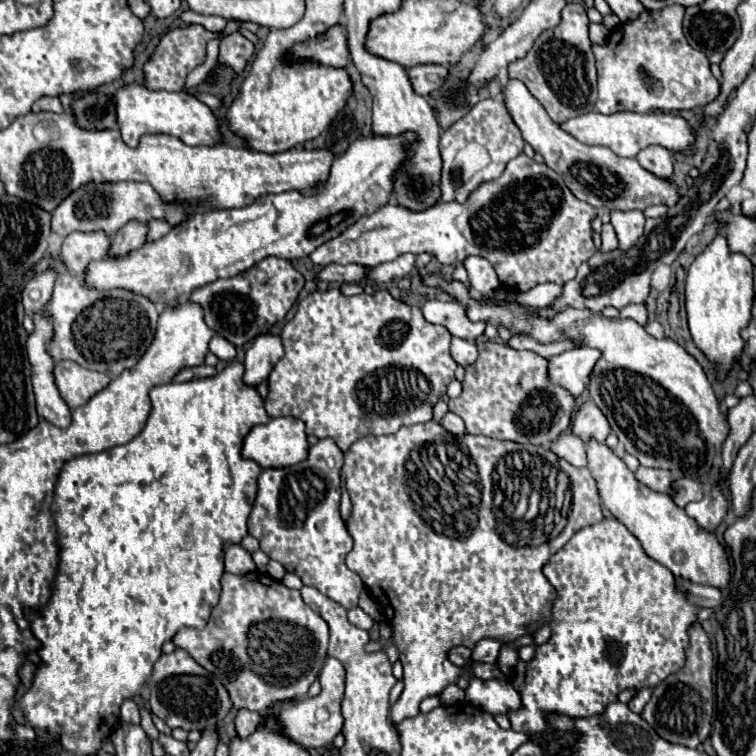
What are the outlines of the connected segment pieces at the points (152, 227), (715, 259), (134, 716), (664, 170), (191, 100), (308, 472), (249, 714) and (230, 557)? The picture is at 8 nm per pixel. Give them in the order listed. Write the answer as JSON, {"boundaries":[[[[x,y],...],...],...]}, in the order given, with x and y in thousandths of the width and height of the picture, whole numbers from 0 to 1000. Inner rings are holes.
{"boundaries":[[[[201,290],[201,295],[196,295],[196,319],[206,319],[206,316],[214,316],[220,308],[225,306],[225,300],[222,300],[222,295],[217,295],[217,292],[204,292]]],[[[955,308],[944,313],[944,319],[918,343],[918,348],[910,356],[907,369],[907,411],[910,411],[910,430],[915,448],[923,462],[931,464],[931,470],[950,480],[950,493],[966,488],[971,483],[971,472],[981,464],[984,448],[979,446],[979,438],[992,427],[995,422],[995,396],[997,396],[997,351],[995,345],[981,335],[968,335],[963,329],[963,319]]],[[[164,925],[161,935],[159,935],[159,951],[164,956],[185,956],[185,943],[183,943],[177,925]]],[[[860,192],[860,194],[849,197],[841,205],[841,213],[854,226],[860,226],[862,231],[868,231],[873,237],[881,237],[881,239],[889,239],[889,218],[892,218],[892,210],[889,210],[889,202],[881,200],[878,194]]],[[[167,112],[156,118],[151,126],[156,165],[161,173],[161,184],[169,194],[180,194],[188,179],[196,176],[220,176],[241,184],[249,192],[288,192],[291,179],[291,157],[280,149],[275,139],[251,126],[249,120],[225,123],[225,120],[196,120],[188,112]]],[[[426,581],[410,591],[410,602],[399,612],[376,620],[347,620],[341,657],[328,684],[328,705],[344,716],[357,739],[392,758],[402,774],[421,779],[455,806],[466,806],[474,800],[481,771],[455,745],[468,716],[450,684],[450,618],[452,597],[439,581]]],[[[317,938],[317,940],[315,940],[315,948],[312,948],[315,975],[317,975],[317,978],[325,978],[328,972],[333,972],[333,970],[347,959],[349,951],[352,951],[352,946],[347,946],[347,943],[336,943],[336,940],[323,940],[323,938]]],[[[304,721],[299,726],[296,750],[302,758],[310,758],[310,761],[325,761],[325,758],[339,755],[339,747],[336,747],[331,731],[325,726],[320,726],[317,721]]]]}

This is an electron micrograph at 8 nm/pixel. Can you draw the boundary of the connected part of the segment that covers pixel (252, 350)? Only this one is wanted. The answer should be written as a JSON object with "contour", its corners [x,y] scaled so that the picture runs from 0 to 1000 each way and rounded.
{"contour":[[[362,440],[341,443],[325,464],[323,507],[341,509],[344,504],[349,504],[357,496],[362,480],[373,470],[376,470],[376,456],[370,443],[362,443]]]}

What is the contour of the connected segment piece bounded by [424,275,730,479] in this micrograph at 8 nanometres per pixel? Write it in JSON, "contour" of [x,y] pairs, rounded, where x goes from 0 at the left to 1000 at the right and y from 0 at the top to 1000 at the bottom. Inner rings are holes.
{"contour":[[[569,364],[561,374],[585,380],[590,388],[601,390],[603,398],[616,401],[616,414],[624,425],[669,430],[675,438],[701,443],[714,454],[762,446],[767,456],[794,462],[796,475],[780,496],[780,525],[804,554],[825,594],[839,602],[847,615],[881,620],[894,634],[899,628],[921,634],[939,626],[939,591],[942,604],[955,602],[955,589],[966,573],[963,549],[952,541],[952,530],[929,483],[894,451],[865,448],[836,422],[799,422],[796,417],[751,406],[751,411],[725,425],[706,419],[677,398],[669,403],[635,403],[611,374],[590,372],[582,364]]]}

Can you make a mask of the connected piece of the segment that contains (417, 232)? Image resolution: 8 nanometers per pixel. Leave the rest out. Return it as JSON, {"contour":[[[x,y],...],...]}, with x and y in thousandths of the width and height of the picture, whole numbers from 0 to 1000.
{"contour":[[[688,202],[669,218],[667,229],[659,237],[638,242],[630,253],[624,253],[624,258],[614,271],[582,269],[561,279],[542,279],[529,271],[508,271],[495,284],[476,287],[466,300],[460,300],[444,316],[437,316],[429,324],[423,324],[410,337],[410,343],[423,353],[431,353],[437,348],[450,348],[450,351],[476,348],[476,351],[495,353],[503,348],[521,345],[532,335],[550,335],[550,337],[569,335],[585,351],[603,351],[622,337],[635,337],[651,348],[664,380],[680,382],[680,385],[701,385],[714,374],[730,372],[743,377],[759,369],[765,353],[791,332],[788,324],[783,321],[780,292],[786,284],[788,284],[788,276],[762,263],[735,226]]]}

